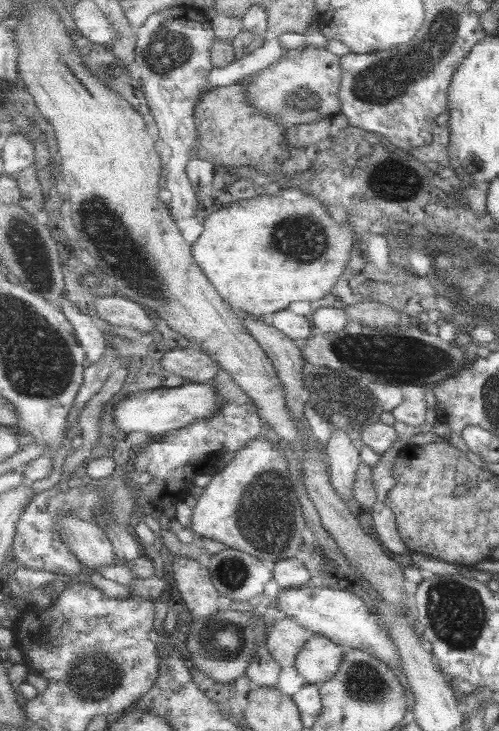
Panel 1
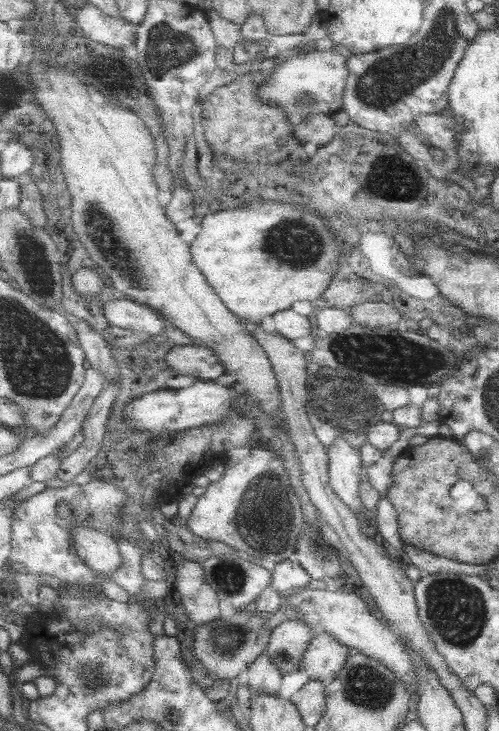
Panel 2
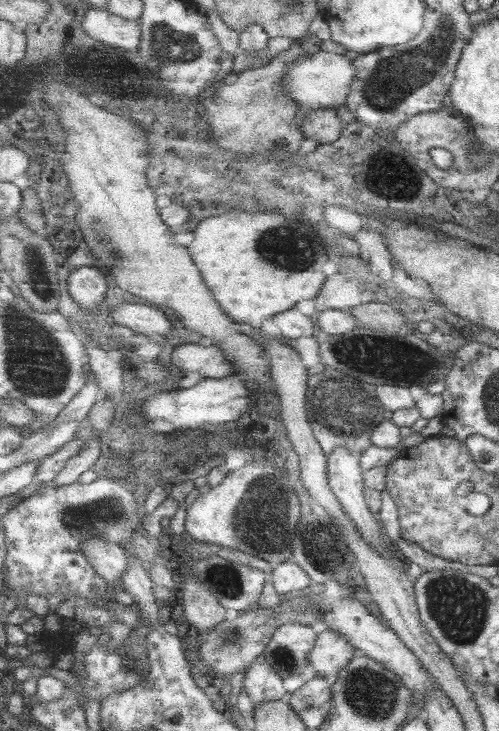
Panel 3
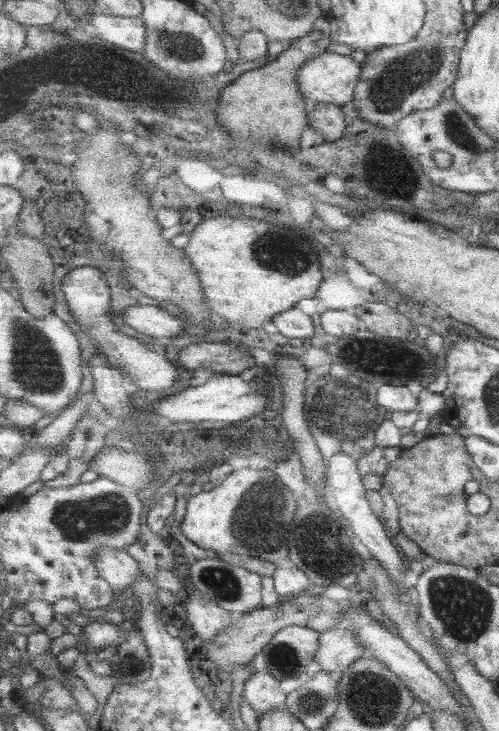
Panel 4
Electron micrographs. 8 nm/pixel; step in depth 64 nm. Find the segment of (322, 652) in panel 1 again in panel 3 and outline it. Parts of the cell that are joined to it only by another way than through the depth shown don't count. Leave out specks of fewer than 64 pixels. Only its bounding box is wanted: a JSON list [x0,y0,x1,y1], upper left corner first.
[309,628,359,684]

